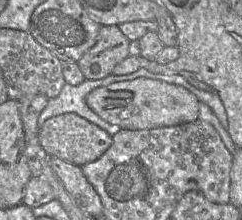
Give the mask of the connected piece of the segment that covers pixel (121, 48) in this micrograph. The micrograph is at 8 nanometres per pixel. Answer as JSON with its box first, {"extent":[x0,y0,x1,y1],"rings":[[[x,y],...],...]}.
{"extent":[77,25,130,79],"rings":[[[117,25],[101,26],[96,43],[77,62],[85,79],[111,75],[115,66],[130,56],[130,42]]]}

